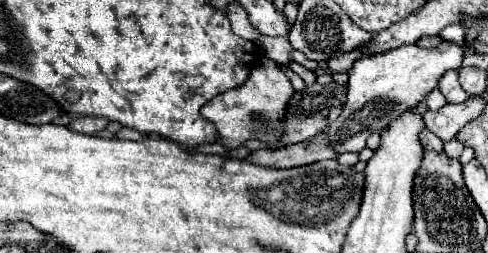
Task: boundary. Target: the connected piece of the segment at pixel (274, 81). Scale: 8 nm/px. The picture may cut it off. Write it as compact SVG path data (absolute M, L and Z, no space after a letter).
M261 59L251 71L243 85L229 89L201 107L201 115L215 125L217 143L227 149L237 149L249 139L265 141L277 139L277 123L285 115L285 103L293 95L293 87L285 73L271 59Z

